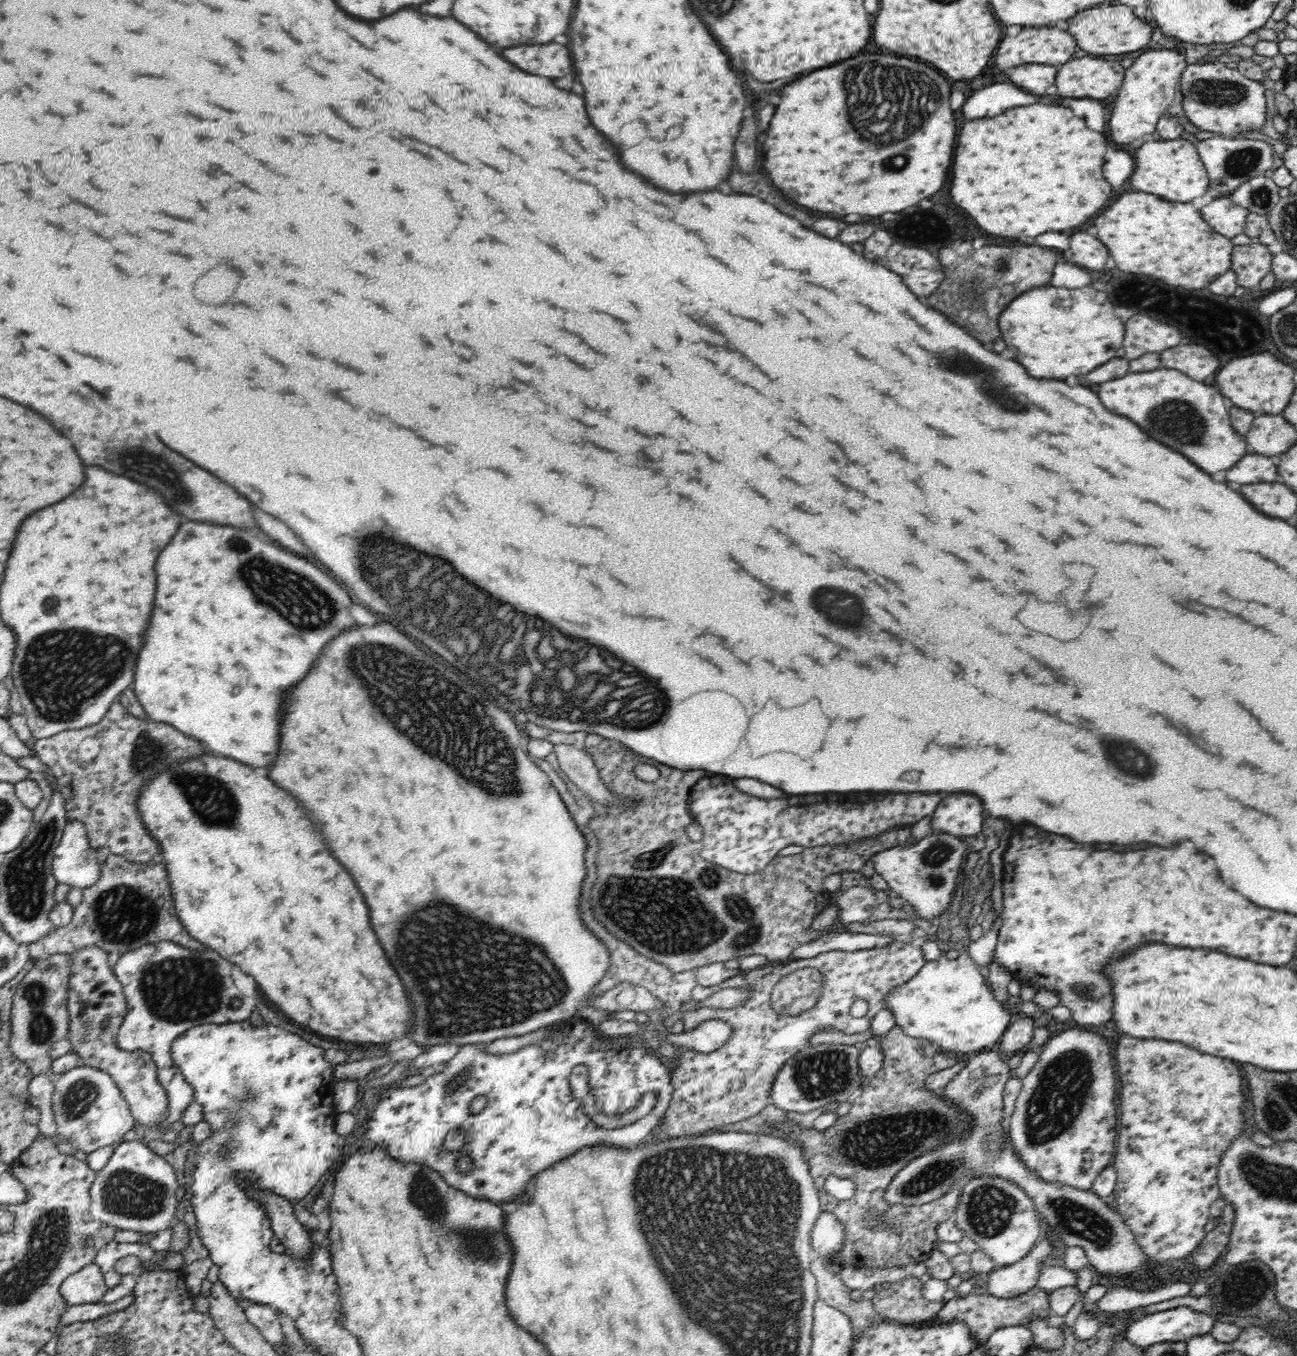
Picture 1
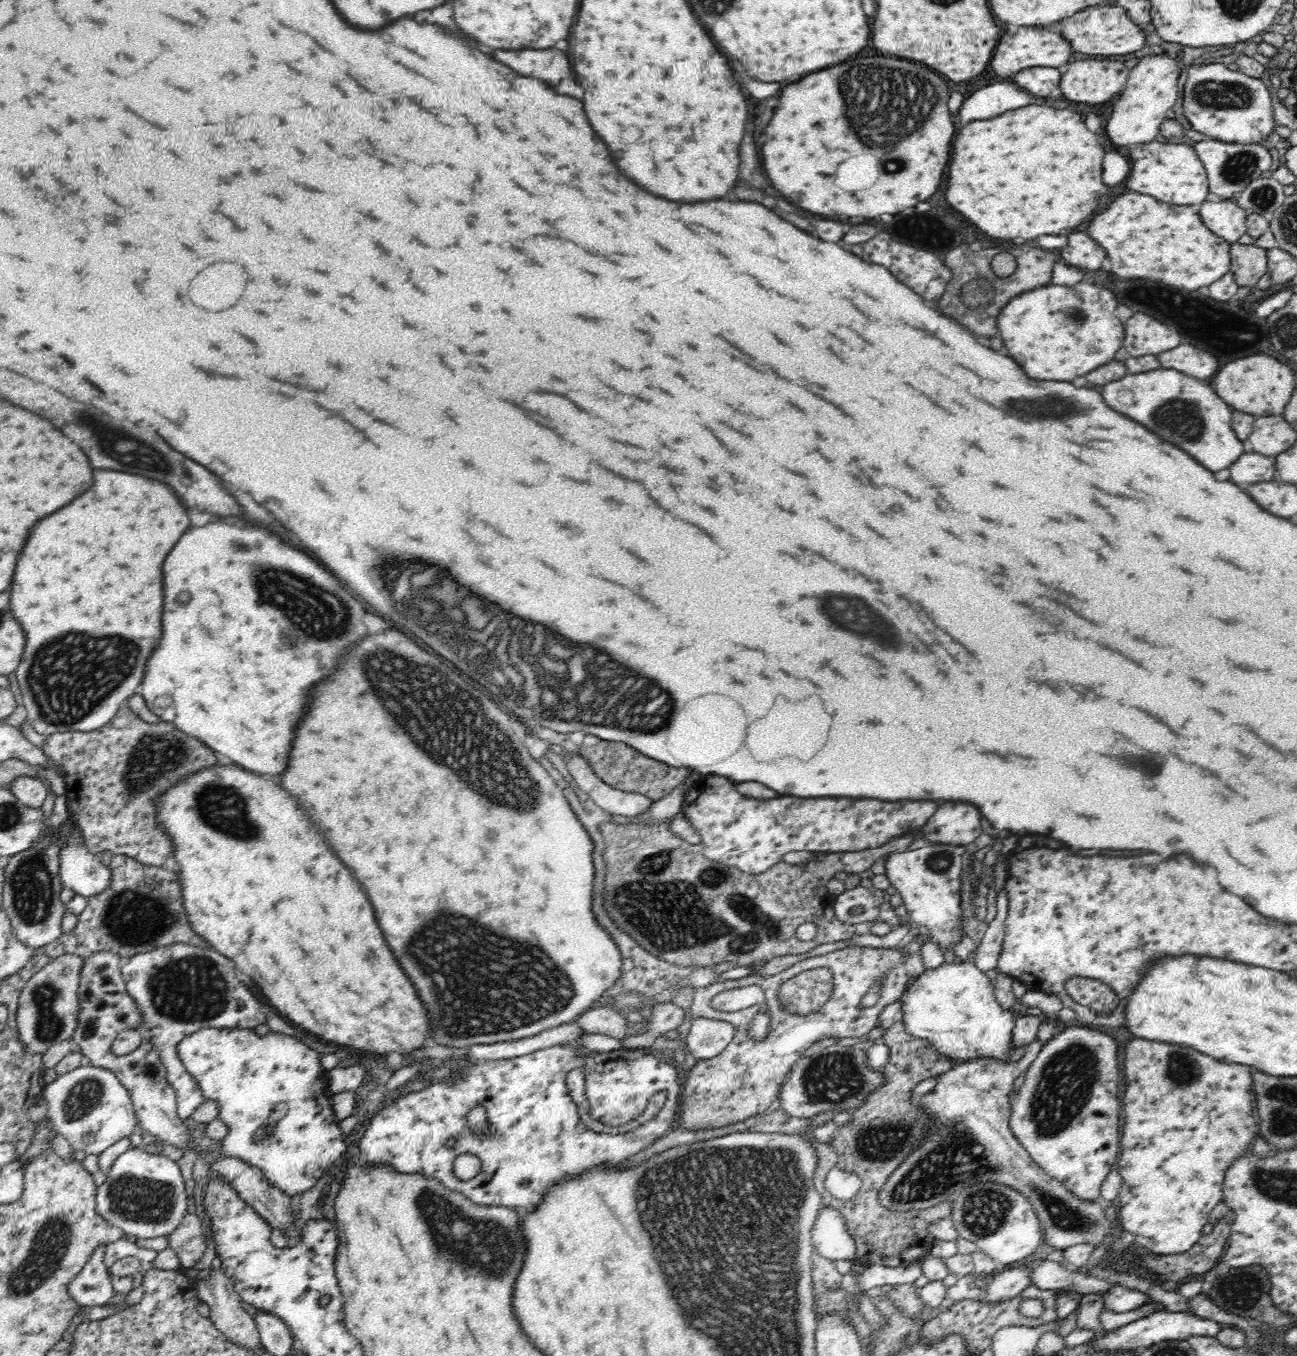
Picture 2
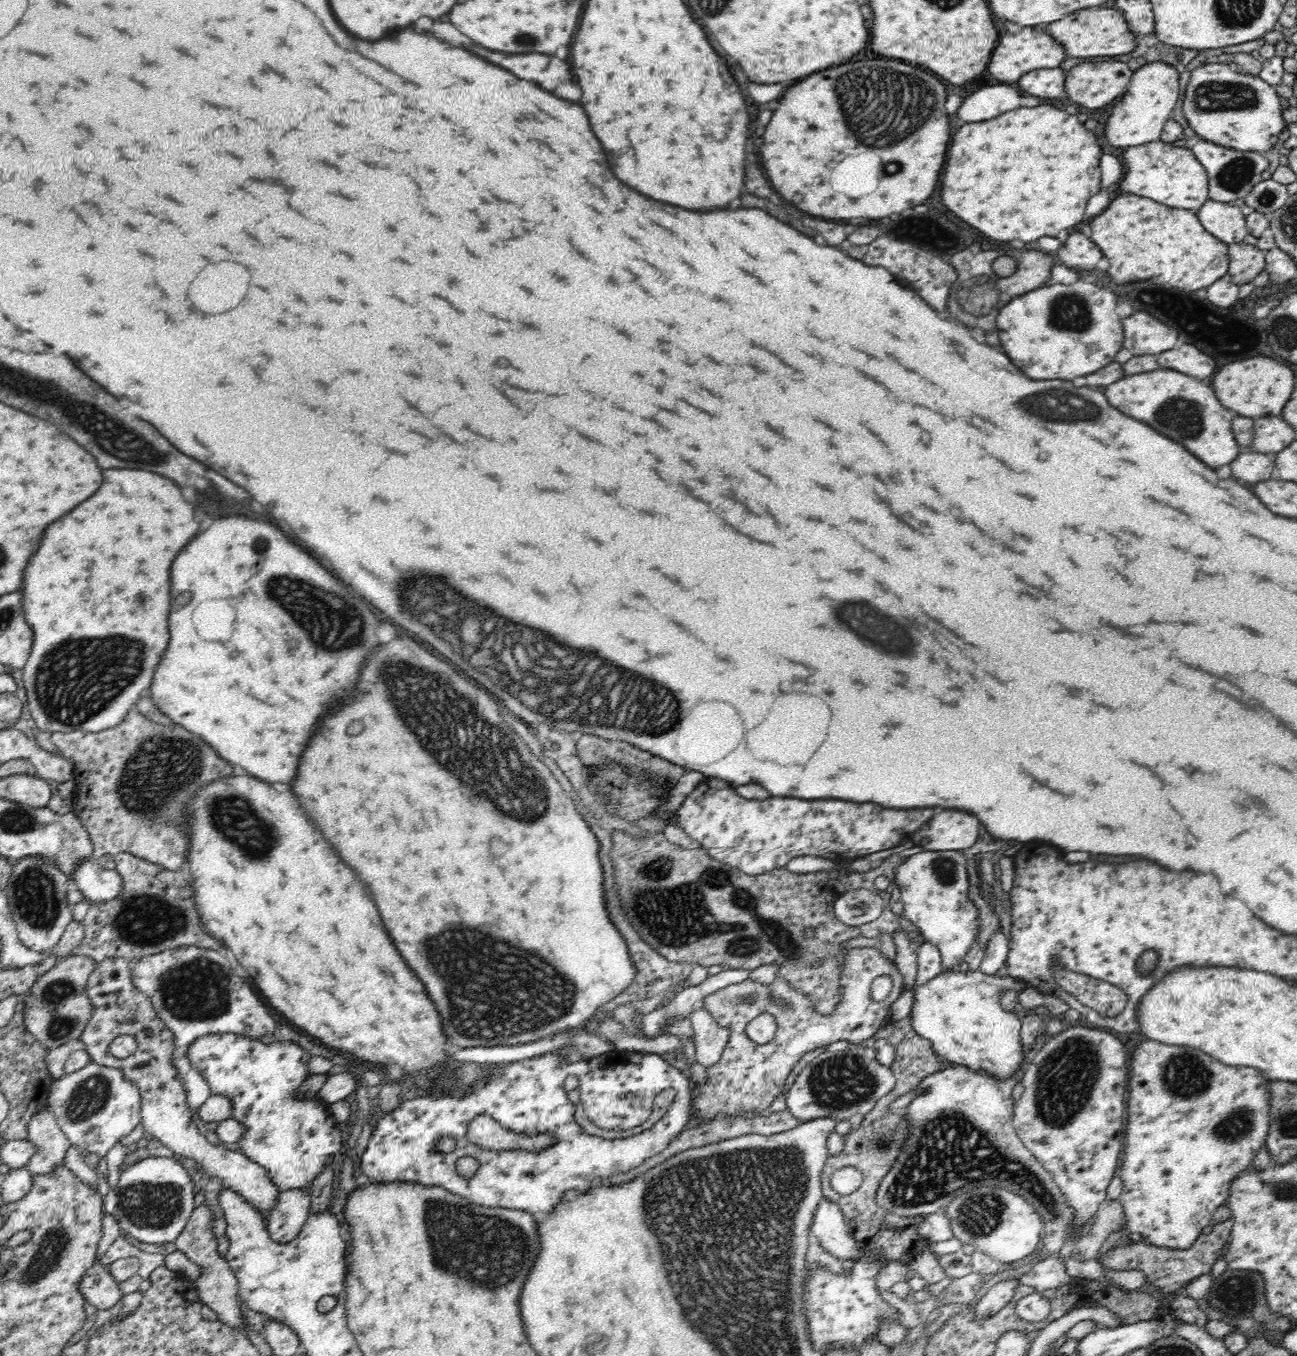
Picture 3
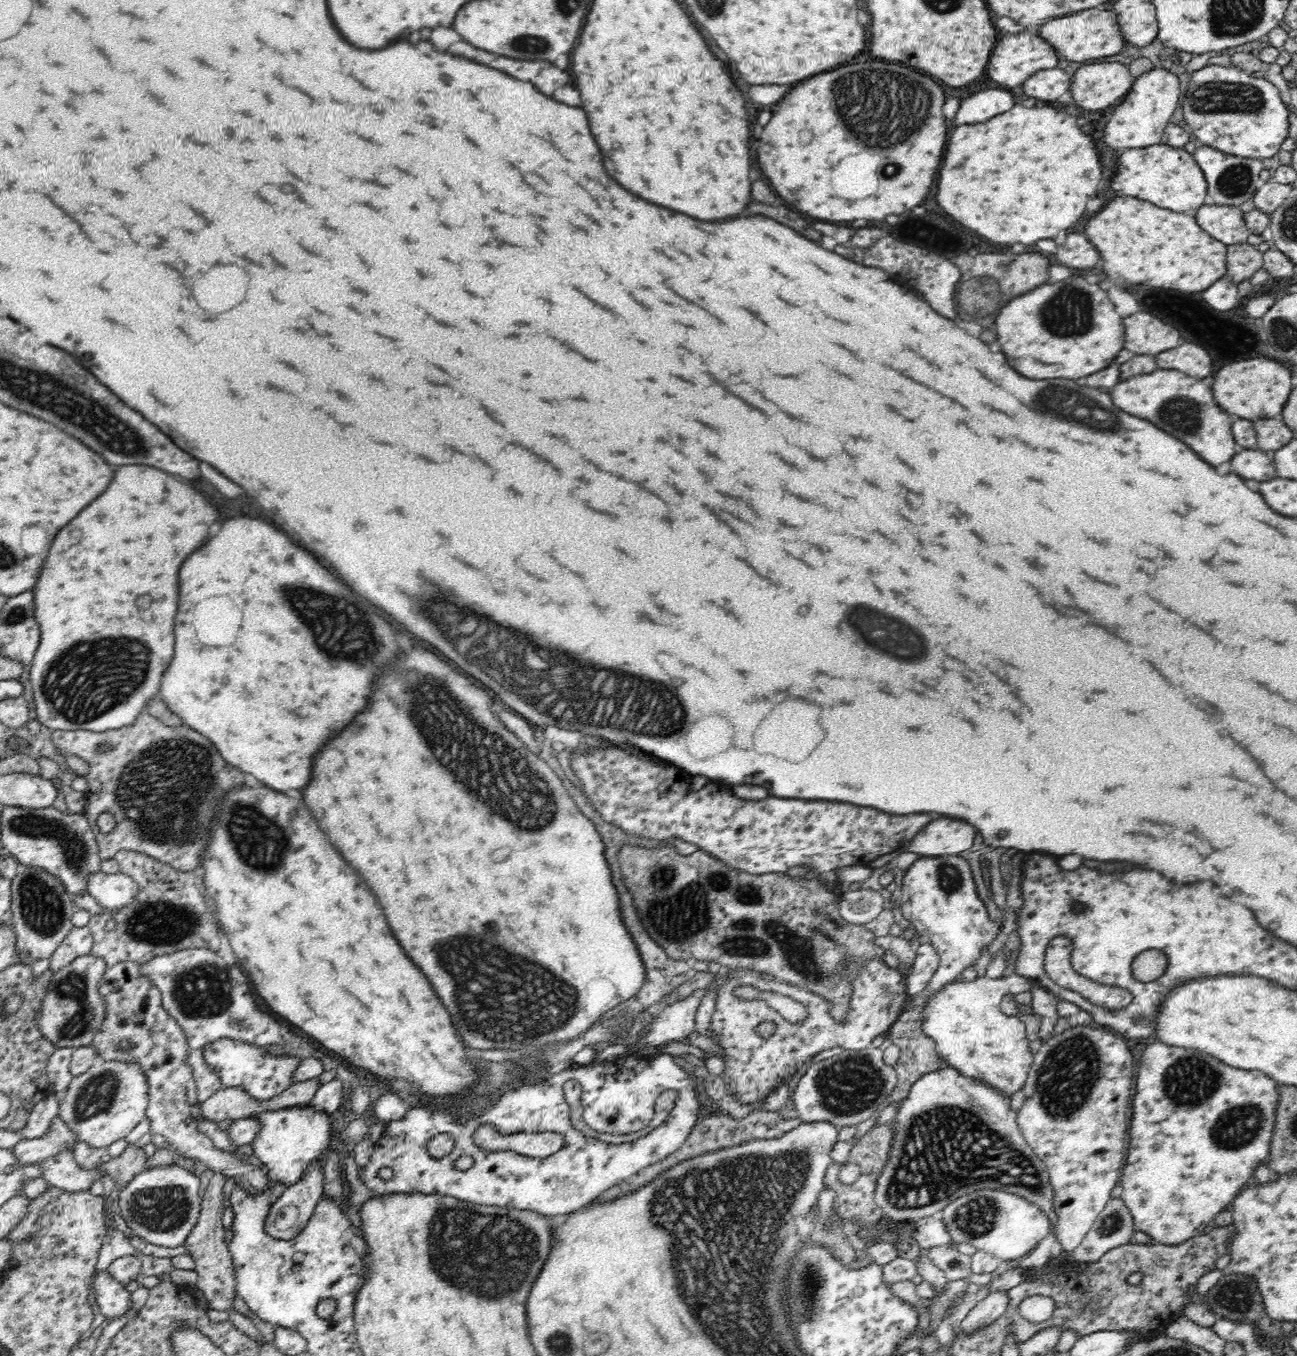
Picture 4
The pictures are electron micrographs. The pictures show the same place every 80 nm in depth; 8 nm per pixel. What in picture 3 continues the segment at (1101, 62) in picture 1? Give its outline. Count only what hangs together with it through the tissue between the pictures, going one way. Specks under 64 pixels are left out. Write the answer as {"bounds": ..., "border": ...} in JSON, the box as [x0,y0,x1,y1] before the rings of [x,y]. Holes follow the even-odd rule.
{"bounds":[1066,62,1132,108],"border":[[[1082,62],[1066,76],[1066,92],[1080,106],[1102,108],[1121,98],[1132,74],[1124,62]]]}

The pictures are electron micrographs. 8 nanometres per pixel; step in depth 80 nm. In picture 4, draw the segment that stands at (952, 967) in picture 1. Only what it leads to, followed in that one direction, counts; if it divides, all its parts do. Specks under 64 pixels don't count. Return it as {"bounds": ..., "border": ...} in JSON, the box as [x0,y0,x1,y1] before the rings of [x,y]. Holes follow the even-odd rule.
{"bounds":[920,975,1033,1094],"border":[[[986,975],[976,976],[974,980],[950,982],[936,992],[930,992],[926,1004],[920,1008],[922,1031],[935,1042],[938,1055],[945,1060],[951,1068],[960,1071],[960,1074],[977,1078],[1005,1094],[1014,1094],[1023,1088],[1033,1062],[1033,1055],[1028,1049],[1025,1024],[1017,1016],[1006,1015],[1000,1009],[1000,1000],[1006,994],[1018,994],[1030,991],[1032,981],[1028,977],[1009,975],[1002,978],[988,978]]]}

